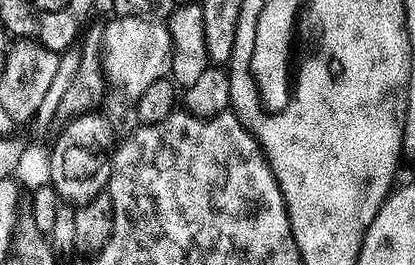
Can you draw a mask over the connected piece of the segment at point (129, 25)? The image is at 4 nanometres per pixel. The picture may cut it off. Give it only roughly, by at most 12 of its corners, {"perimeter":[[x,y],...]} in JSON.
{"perimeter":[[116,16],[103,25],[109,89],[135,98],[172,71],[168,28]]}

